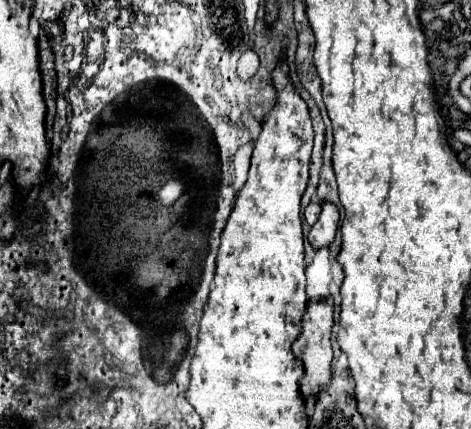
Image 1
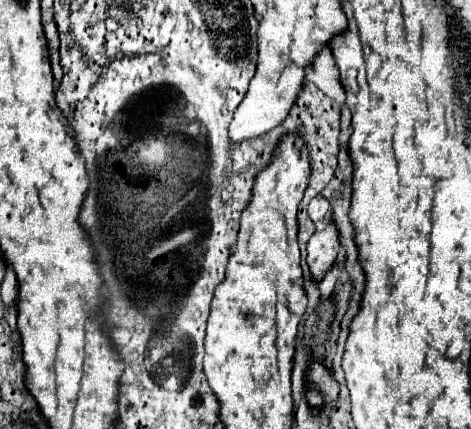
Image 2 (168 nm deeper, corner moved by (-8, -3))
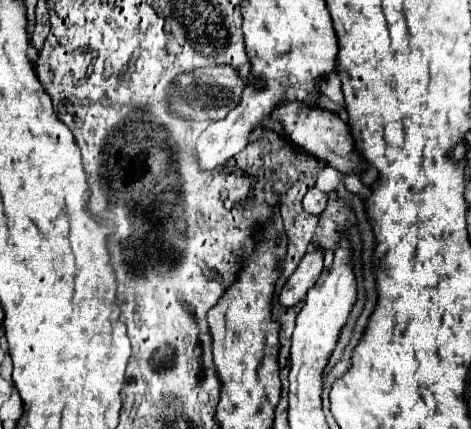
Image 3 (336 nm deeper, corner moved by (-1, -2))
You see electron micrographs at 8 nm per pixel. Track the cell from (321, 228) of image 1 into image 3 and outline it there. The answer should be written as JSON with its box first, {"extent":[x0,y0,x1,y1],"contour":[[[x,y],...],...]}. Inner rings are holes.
{"extent":[279,250,323,308],"contour":[[[323,250],[305,254],[303,260],[299,262],[299,268],[285,282],[285,286],[279,294],[279,304],[285,308],[291,308],[291,306],[303,302],[307,296],[307,290],[319,280],[321,272],[323,272]]]}

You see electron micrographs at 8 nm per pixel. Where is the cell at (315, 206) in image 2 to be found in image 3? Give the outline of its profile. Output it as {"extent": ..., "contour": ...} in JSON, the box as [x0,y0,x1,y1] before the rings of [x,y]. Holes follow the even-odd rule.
{"extent":[303,188,327,214],"contour":[[[311,188],[305,198],[303,198],[303,208],[309,212],[309,214],[321,214],[327,206],[327,194],[317,190],[317,188]]]}

